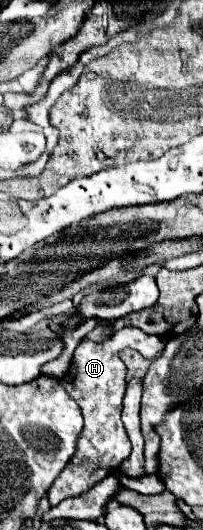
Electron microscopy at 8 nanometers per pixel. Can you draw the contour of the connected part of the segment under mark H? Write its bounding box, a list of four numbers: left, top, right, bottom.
[47,327,165,507]

